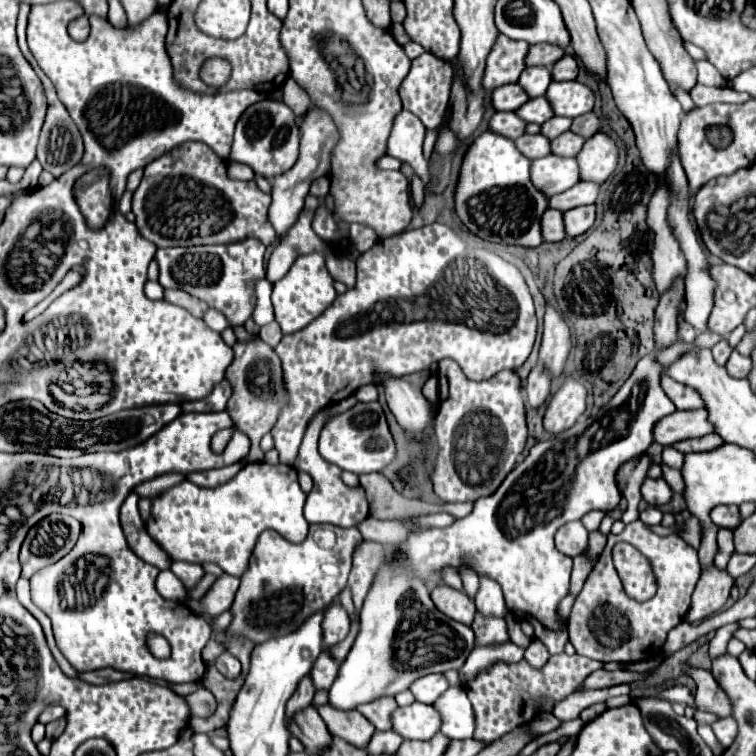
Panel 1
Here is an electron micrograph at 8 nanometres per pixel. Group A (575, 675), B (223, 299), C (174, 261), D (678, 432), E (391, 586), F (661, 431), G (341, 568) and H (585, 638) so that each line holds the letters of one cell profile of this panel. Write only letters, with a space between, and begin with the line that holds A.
A
B C
D F
E
G
H

